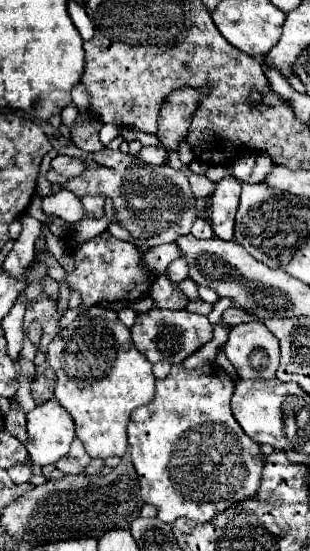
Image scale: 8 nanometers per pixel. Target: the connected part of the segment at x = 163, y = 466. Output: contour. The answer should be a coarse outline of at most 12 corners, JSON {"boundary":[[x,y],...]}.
{"boundary":[[216,365],[156,381],[130,417],[140,495],[208,523],[266,457]]}

